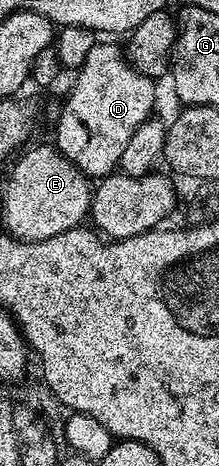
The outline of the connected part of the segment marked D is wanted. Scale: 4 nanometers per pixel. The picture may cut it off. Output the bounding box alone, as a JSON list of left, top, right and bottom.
[55,40,158,180]

